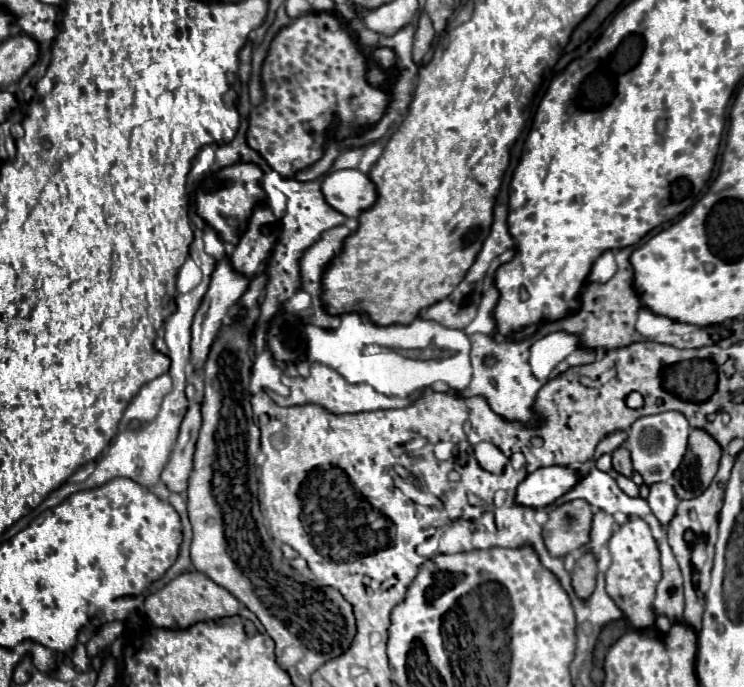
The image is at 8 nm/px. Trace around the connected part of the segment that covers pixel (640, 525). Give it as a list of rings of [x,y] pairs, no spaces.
[[[630,518],[626,524],[616,526],[608,548],[612,556],[612,564],[606,572],[608,596],[616,602],[616,606],[636,628],[642,630],[652,626],[654,624],[652,600],[656,596],[656,586],[662,578],[662,570],[660,570],[660,552],[648,524],[642,518]]]

